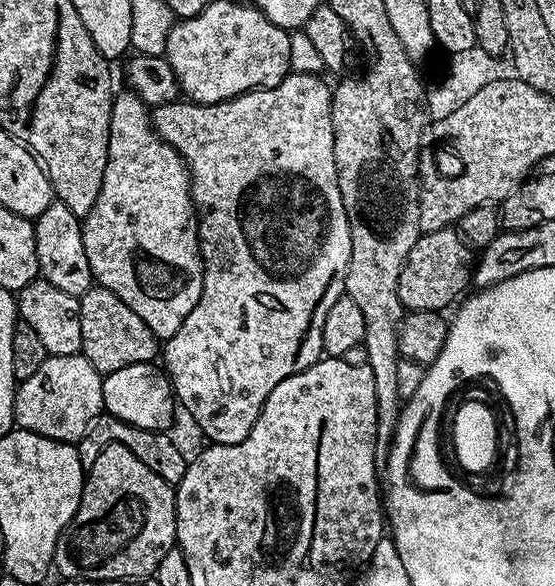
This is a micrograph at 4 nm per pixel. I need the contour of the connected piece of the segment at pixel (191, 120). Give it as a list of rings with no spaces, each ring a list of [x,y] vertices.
[[[306,71],[304,73],[290,72],[289,76],[282,79],[274,89],[253,89],[249,93],[240,93],[238,97],[232,97],[226,101],[211,103],[210,105],[201,105],[198,101],[190,101],[188,99],[178,99],[166,105],[156,106],[151,113],[153,128],[157,130],[157,134],[168,145],[177,149],[185,161],[185,166],[189,169],[189,183],[193,191],[193,207],[197,215],[197,242],[201,248],[201,262],[203,263],[203,291],[199,295],[199,303],[191,311],[191,315],[187,315],[187,319],[183,319],[183,327],[179,327],[179,331],[175,331],[175,335],[171,335],[164,342],[163,357],[165,353],[165,365],[163,364],[163,369],[172,384],[173,392],[180,408],[182,405],[193,416],[194,423],[210,437],[208,440],[215,445],[234,445],[243,439],[247,439],[255,419],[259,419],[261,408],[267,399],[267,395],[271,395],[271,391],[275,391],[275,387],[279,387],[279,383],[283,383],[283,379],[287,379],[291,375],[311,367],[316,361],[322,360],[323,319],[327,319],[327,311],[331,311],[331,306],[335,304],[335,299],[342,297],[345,292],[345,276],[347,275],[349,260],[351,259],[351,227],[347,223],[347,211],[343,207],[343,199],[339,195],[337,168],[335,167],[335,143],[333,142],[333,128],[331,127],[333,90],[330,82],[327,83],[323,78],[317,76],[321,75],[313,71]]]

